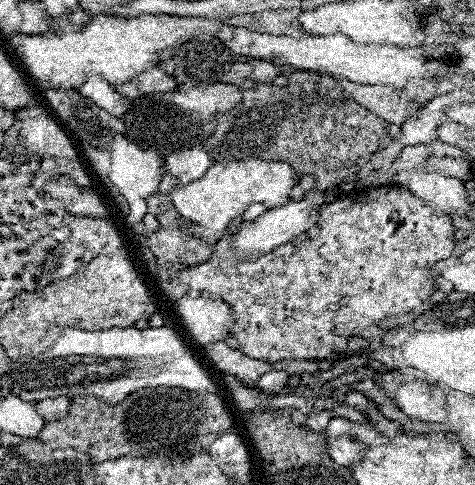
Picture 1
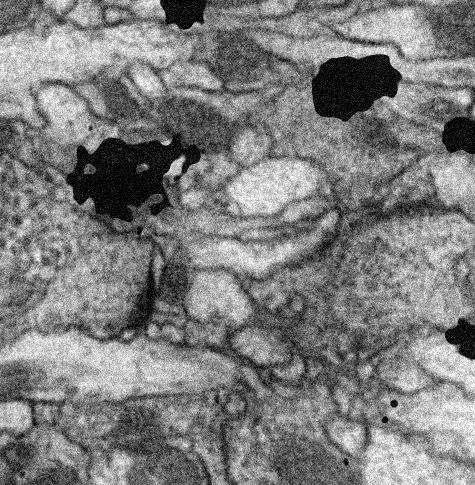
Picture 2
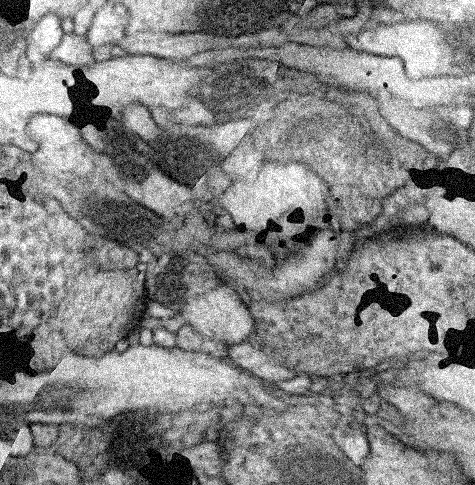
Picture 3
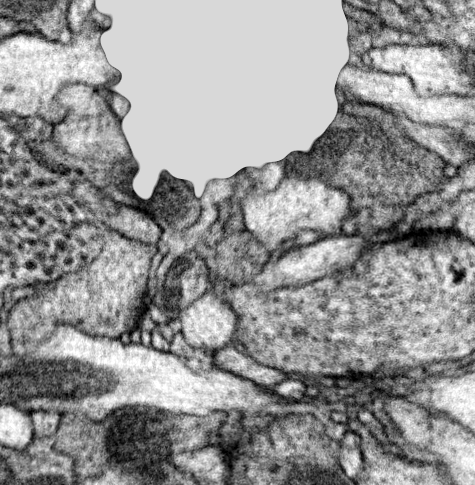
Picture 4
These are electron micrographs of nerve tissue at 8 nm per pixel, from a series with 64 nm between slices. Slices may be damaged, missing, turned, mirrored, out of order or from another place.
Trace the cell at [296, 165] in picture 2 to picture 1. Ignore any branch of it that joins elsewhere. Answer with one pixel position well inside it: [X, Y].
[221, 196]

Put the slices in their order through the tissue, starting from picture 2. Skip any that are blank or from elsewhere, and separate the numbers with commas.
2, 3, 4, 1

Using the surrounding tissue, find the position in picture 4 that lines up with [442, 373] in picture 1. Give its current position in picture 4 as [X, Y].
[472, 419]

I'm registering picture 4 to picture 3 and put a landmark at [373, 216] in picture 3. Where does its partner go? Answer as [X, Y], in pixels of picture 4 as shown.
[394, 223]

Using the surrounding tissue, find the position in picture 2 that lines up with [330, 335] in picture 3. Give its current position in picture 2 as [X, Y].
[326, 307]

